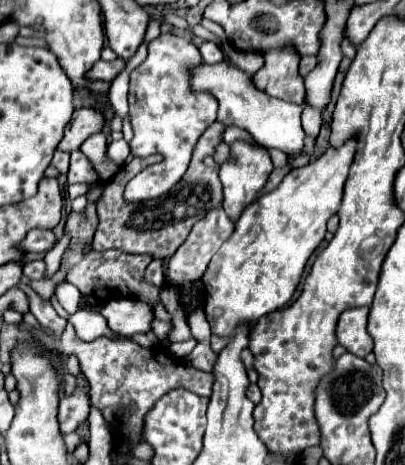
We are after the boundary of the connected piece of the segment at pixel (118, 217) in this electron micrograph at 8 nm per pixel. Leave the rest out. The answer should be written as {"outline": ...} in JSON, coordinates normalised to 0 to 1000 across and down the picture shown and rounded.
{"outline":[[[528,262],[489,301],[479,318],[479,335],[469,348],[469,361],[459,366],[454,383],[425,404],[420,417],[365,430],[341,443],[311,443],[306,439],[306,396],[331,383],[346,366],[360,357],[395,348],[400,335],[370,335],[370,340],[326,340],[311,357],[301,357],[281,383],[272,383],[252,409],[252,422],[242,430],[242,465],[247,482],[232,503],[232,538],[267,538],[267,533],[296,533],[316,546],[365,546],[375,555],[415,555],[435,542],[435,533],[464,512],[479,477],[499,469],[519,447],[538,443],[548,434],[548,396],[538,387],[538,361],[514,361],[499,353],[504,335],[528,331],[528,314],[548,305],[553,288],[548,262]]]}

